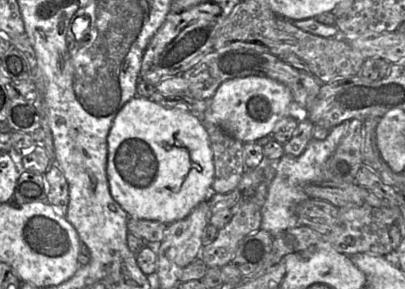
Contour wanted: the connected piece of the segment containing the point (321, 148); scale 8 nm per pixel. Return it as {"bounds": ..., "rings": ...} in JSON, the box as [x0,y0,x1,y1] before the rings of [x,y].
{"bounds":[261,121,350,237],"rings":[[[344,121],[332,128],[324,140],[312,139],[301,155],[284,154],[276,161],[275,176],[268,186],[266,199],[261,207],[261,229],[276,237],[287,229],[301,226],[298,224],[295,210],[300,202],[309,198],[303,188],[306,184],[323,182],[325,163],[346,135],[349,123],[350,121]]]}

